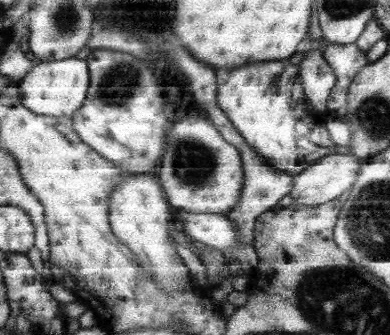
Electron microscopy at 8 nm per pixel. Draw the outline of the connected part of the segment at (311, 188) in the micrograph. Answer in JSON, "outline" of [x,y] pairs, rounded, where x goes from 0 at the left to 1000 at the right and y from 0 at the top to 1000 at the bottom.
{"outline":[[[856,457],[821,475],[810,490],[762,519],[754,531],[754,570],[744,576],[756,615],[821,615],[864,597],[882,573],[900,570],[910,555],[918,519],[933,481],[903,457]]]}

